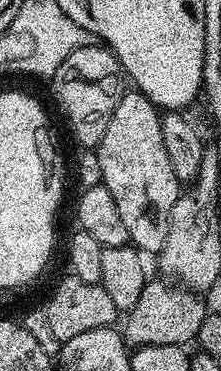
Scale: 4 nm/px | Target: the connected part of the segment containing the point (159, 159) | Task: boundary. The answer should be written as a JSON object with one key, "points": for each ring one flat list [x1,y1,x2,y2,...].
{"points":[[123,92,120,103,116,103,116,111,112,111,112,119,108,119,108,131,104,131,104,139,96,146,102,184,112,191,112,199,116,199,116,211,120,211,120,219,128,230,130,244,146,255,157,255,164,247,172,207,180,194,178,176,176,171,172,171,172,163,168,163,168,151,164,151,164,135,160,135,161,122,158,106,153,105,142,93]]}

